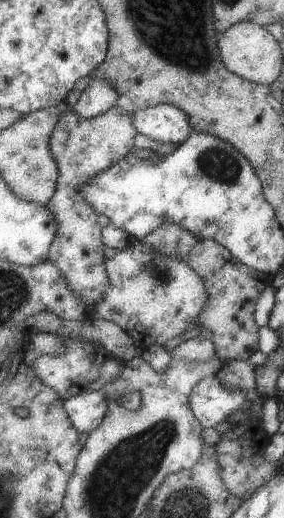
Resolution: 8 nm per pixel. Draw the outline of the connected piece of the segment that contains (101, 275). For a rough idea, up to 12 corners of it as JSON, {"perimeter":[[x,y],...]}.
{"perimeter":[[70,107],[52,133],[49,260],[89,309],[109,280],[81,189],[132,151],[132,113]]}

